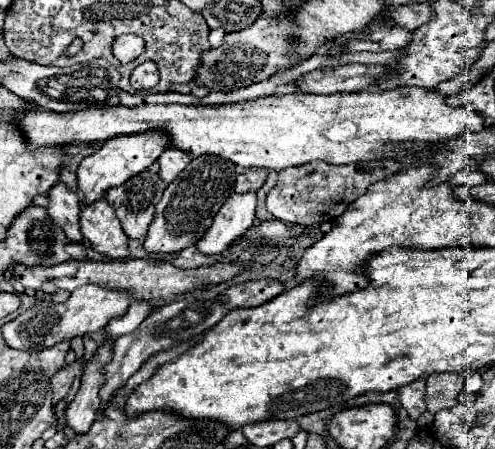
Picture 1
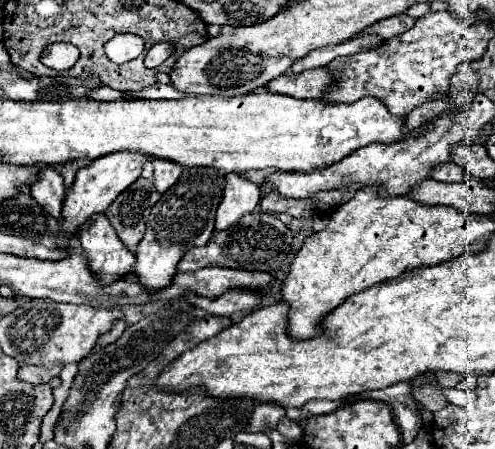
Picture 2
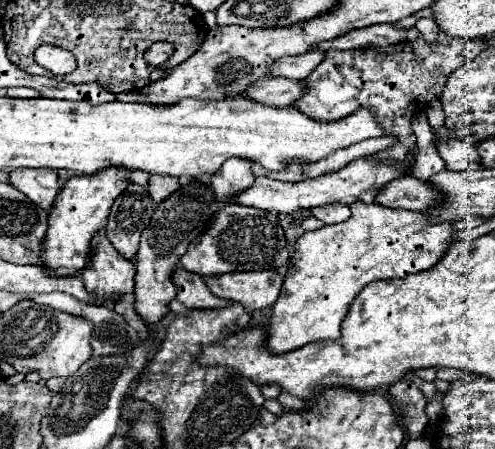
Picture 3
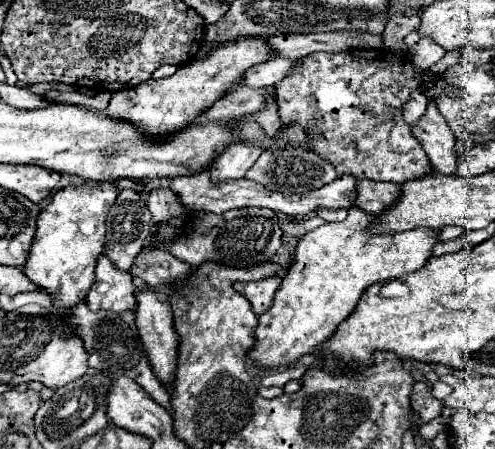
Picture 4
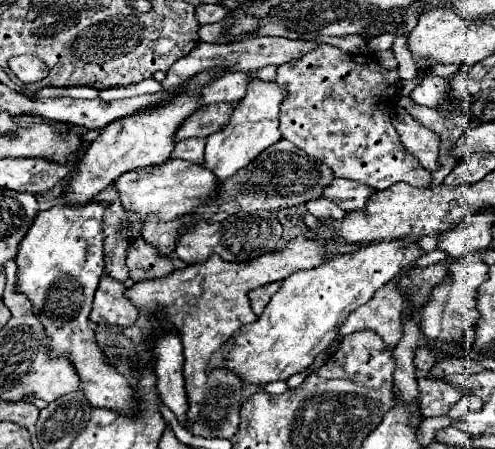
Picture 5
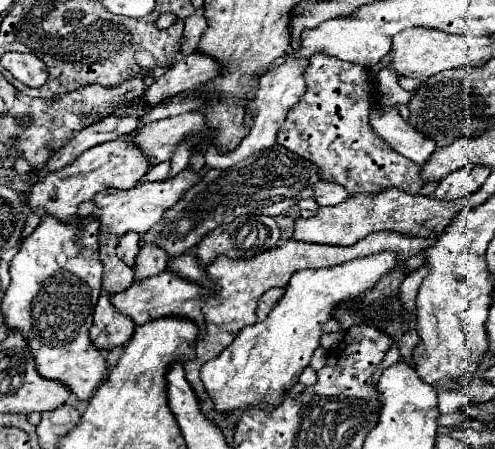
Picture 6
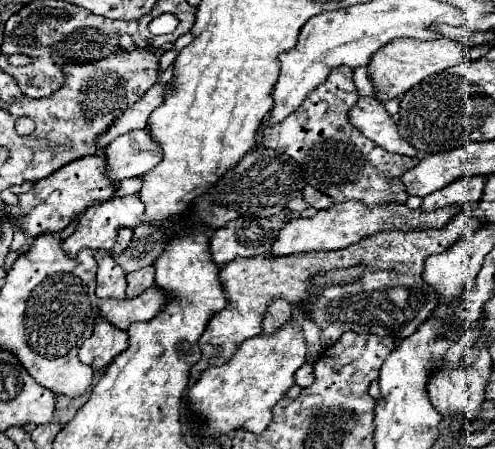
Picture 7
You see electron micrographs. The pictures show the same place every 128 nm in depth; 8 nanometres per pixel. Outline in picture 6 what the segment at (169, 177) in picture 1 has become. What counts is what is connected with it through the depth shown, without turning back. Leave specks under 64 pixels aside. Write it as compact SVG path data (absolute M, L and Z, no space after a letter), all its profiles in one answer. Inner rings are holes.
M146 244L140 254L136 256L136 264L134 264L134 278L142 280L142 278L150 278L156 274L162 274L166 270L168 264L168 256L164 250Z

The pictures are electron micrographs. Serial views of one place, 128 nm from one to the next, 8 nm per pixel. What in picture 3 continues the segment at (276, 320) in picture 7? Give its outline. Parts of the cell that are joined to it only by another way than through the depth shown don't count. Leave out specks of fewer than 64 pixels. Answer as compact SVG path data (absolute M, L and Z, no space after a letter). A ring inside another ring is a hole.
M276 270L230 272L206 278L206 284L218 298L240 302L252 312L276 302L282 288L282 278Z

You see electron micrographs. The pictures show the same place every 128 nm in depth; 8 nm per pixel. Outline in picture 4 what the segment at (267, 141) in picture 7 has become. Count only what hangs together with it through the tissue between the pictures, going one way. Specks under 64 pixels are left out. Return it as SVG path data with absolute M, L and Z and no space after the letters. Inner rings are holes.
M344 50L344 52L316 52L312 56L304 56L296 60L296 66L274 86L278 114L282 124L298 124L310 142L310 150L316 152L320 158L328 160L338 176L350 174L358 180L368 178L376 182L394 182L402 184L406 180L432 176L434 168L426 156L426 152L416 144L410 130L404 130L402 106L410 98L412 90L422 90L424 82L430 76L444 74L450 66L458 64L460 52L446 52L444 58L432 66L432 70L422 72L418 70L408 56L390 56L388 50Z

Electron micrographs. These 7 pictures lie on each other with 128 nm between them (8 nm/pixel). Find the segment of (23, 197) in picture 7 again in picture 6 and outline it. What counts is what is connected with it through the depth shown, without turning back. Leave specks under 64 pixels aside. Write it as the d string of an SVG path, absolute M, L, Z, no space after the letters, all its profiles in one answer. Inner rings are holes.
M122 136L120 140L112 140L106 144L98 144L96 148L90 148L80 158L76 158L74 164L68 164L58 172L46 174L40 182L36 182L36 186L32 186L28 194L28 206L38 216L54 216L62 222L68 222L70 218L74 218L78 204L82 204L84 200L92 200L94 194L106 188L116 190L132 188L148 170L150 170L148 160L140 156L140 150L132 148L128 136Z

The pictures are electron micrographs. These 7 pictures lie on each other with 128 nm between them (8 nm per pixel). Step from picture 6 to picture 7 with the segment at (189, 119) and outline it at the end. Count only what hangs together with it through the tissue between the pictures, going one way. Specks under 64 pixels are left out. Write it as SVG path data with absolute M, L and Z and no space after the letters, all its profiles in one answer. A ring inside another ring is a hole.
M146 128L116 138L100 154L106 160L106 178L112 182L136 178L162 160L160 148L156 148L156 142L148 136Z

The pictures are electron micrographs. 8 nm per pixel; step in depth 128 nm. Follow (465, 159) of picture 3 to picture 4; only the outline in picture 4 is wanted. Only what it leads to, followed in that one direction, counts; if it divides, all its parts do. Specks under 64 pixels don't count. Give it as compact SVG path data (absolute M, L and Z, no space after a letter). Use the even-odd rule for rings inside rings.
M432 100L428 102L424 116L416 122L416 126L412 126L412 134L420 142L428 160L432 162L432 166L436 166L436 170L440 174L456 172L458 158L452 148L454 136L452 136L448 124L444 122L442 114L438 112L438 108L432 104Z

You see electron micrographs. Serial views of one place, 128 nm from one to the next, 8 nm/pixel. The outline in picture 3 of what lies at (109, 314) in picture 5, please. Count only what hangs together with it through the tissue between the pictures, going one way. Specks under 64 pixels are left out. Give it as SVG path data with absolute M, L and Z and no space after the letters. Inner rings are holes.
M100 232L92 238L94 248L88 258L88 266L82 272L82 282L94 298L112 300L112 296L124 296L134 290L134 266L124 260Z

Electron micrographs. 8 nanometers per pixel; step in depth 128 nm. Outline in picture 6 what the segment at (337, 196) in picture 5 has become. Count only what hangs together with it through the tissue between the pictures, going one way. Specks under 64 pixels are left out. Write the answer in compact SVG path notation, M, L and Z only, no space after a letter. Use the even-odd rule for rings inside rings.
M320 180L316 182L314 186L314 200L318 206L336 206L340 202L344 202L346 198L350 198L348 190L338 186L338 184L332 184L332 182L326 182L326 180Z

